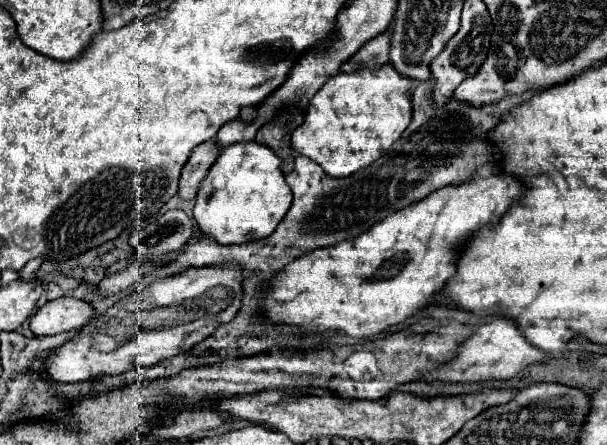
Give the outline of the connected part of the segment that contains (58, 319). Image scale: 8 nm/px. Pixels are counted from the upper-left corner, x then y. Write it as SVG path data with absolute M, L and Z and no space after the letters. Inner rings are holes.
M63 296L57 300L51 300L43 304L29 320L31 330L35 336L49 336L49 334L61 334L71 330L85 328L95 318L95 308L91 302Z

